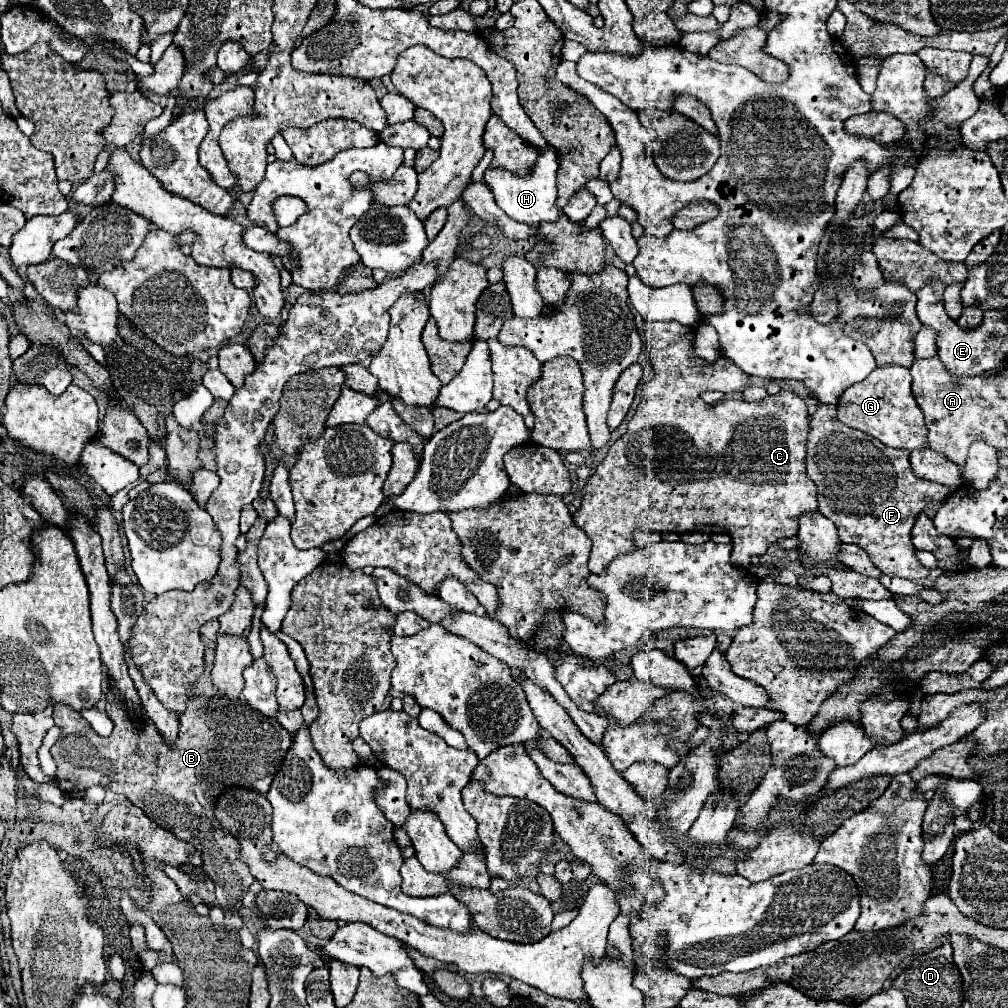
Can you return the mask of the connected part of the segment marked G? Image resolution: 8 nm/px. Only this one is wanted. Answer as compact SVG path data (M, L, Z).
M901 366L877 368L863 382L847 388L839 398L837 418L845 426L857 428L891 448L919 450L927 446L927 426L911 394L911 374Z

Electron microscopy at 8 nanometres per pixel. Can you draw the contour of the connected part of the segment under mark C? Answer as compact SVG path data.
M645 322L645 334L647 334L647 346L649 346L649 358L653 362L653 378L647 382L641 404L637 408L637 414L629 420L627 432L613 442L613 446L609 448L605 460L595 468L595 474L587 480L587 486L583 488L583 500L581 506L577 508L577 512L573 514L573 522L587 532L587 536L593 542L591 548L591 556L589 556L589 570L591 572L603 572L601 568L605 568L615 556L625 554L635 550L633 544L633 528L637 526L645 526L649 530L655 532L707 532L707 534L729 534L733 538L733 566L739 568L749 568L751 556L761 556L765 554L765 550L775 544L779 538L789 538L789 536L797 536L797 526L799 526L799 516L805 510L817 510L817 494L815 494L815 484L807 478L805 474L805 438L809 432L809 414L807 414L807 406L805 402L795 396L793 392L781 390L775 396L767 396L759 402L745 402L745 400L721 400L717 404L705 404L701 400L701 393L706 390L719 390L723 394L733 394L733 392L741 392L747 384L749 384L749 376L745 376L733 362L727 360L727 364L721 362L711 362L713 366L709 366L703 358L699 358L693 352L693 326L683 326L677 322Z

